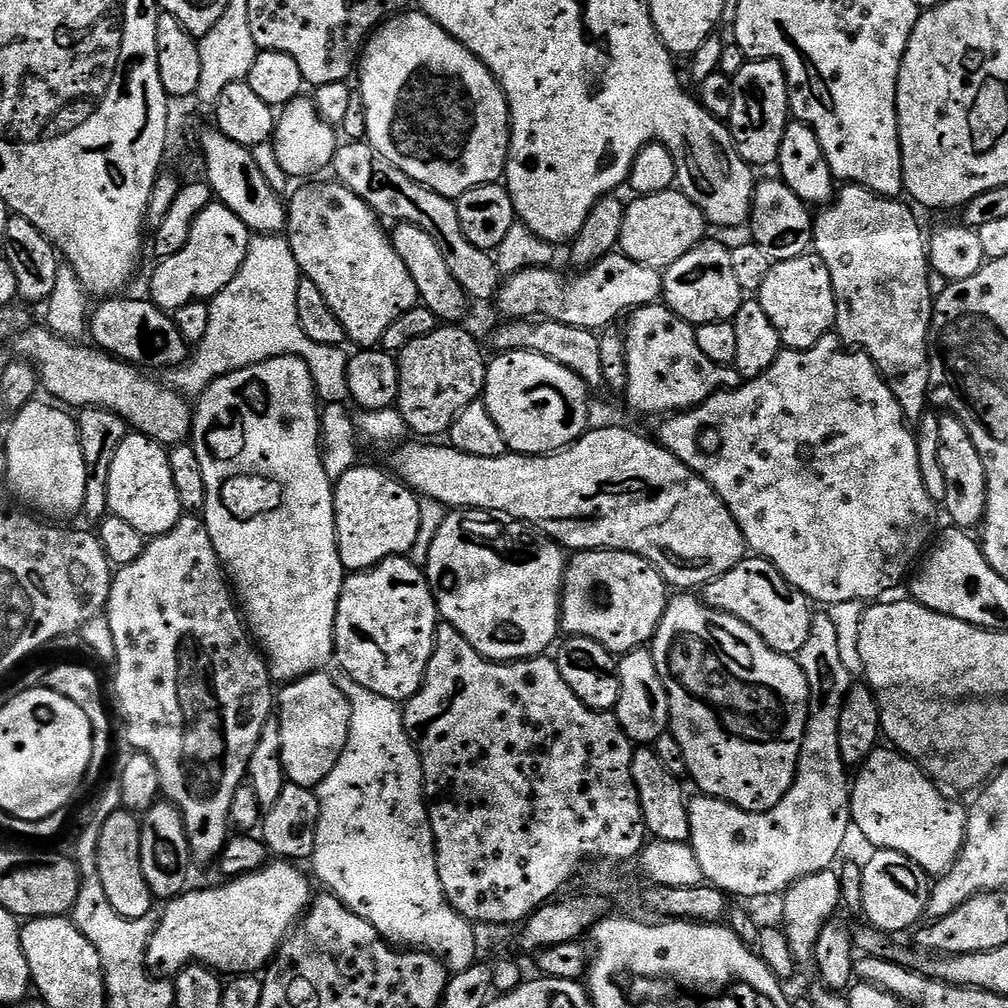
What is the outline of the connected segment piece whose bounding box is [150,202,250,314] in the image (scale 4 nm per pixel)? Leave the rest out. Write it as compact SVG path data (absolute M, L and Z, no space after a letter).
M219 202L208 204L206 210L194 218L186 246L182 246L178 254L165 256L159 261L160 265L152 276L152 303L169 314L175 314L187 304L211 301L231 282L234 274L238 274L246 258L249 239L248 228L238 214Z

